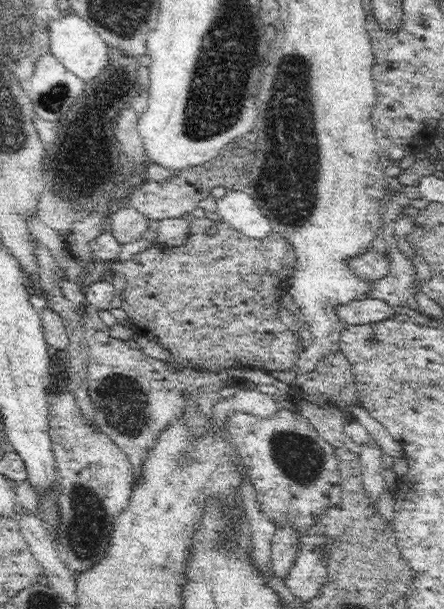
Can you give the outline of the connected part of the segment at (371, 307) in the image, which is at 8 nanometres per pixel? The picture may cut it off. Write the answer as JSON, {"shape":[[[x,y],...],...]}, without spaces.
{"shape":[[[371,297],[354,300],[348,306],[338,308],[338,316],[342,317],[347,325],[376,324],[398,313],[398,308],[388,304],[385,300]]]}

